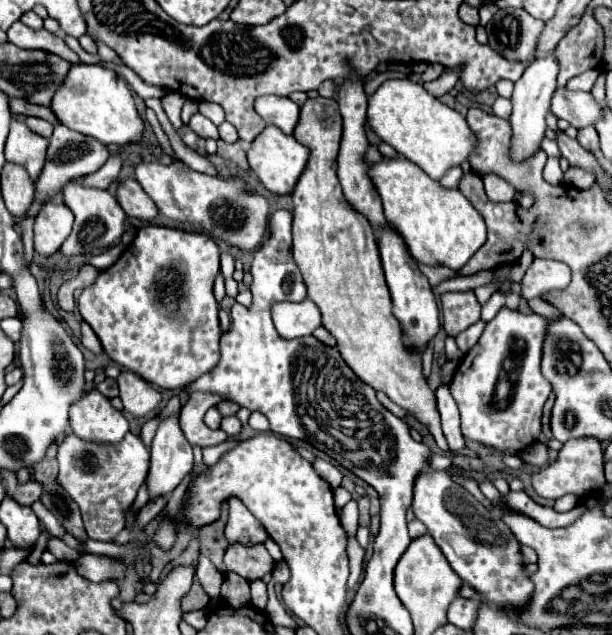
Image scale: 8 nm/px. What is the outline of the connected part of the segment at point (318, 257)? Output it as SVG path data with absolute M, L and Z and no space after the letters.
M309 98L301 106L301 118L293 132L293 136L311 150L309 164L301 174L295 190L293 190L293 256L297 266L301 268L303 280L307 284L307 296L317 304L323 316L323 326L337 340L337 348L347 362L347 366L371 388L385 392L395 404L405 408L413 418L417 418L427 430L433 434L437 446L445 452L447 442L441 432L441 416L437 410L435 392L429 388L427 378L423 376L421 352L405 346L403 328L397 322L391 308L391 294L385 284L383 266L379 258L379 248L373 236L373 226L369 220L351 208L345 200L343 190L337 180L337 152L341 142L341 114L337 100L333 98Z

